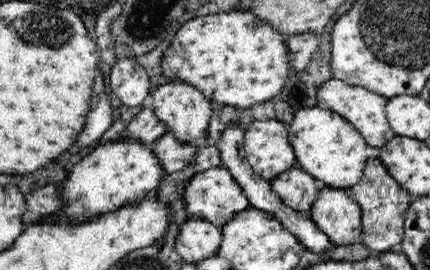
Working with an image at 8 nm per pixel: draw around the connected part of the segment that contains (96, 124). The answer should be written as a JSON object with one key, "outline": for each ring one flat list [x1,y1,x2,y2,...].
{"outline":[[103,76,95,78,95,86,93,86,93,96,91,96,91,110,87,114,87,122,85,128,81,130,77,142,67,150,67,154,77,154,81,148,97,142,113,122,113,114,109,95,105,92,105,82]]}

